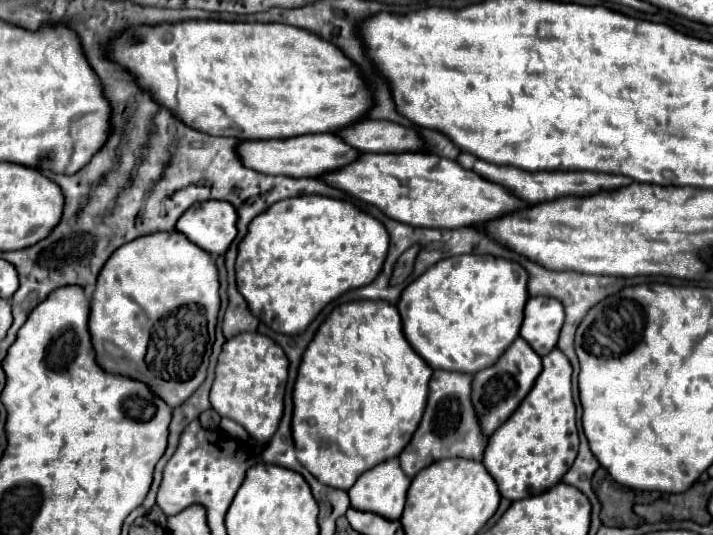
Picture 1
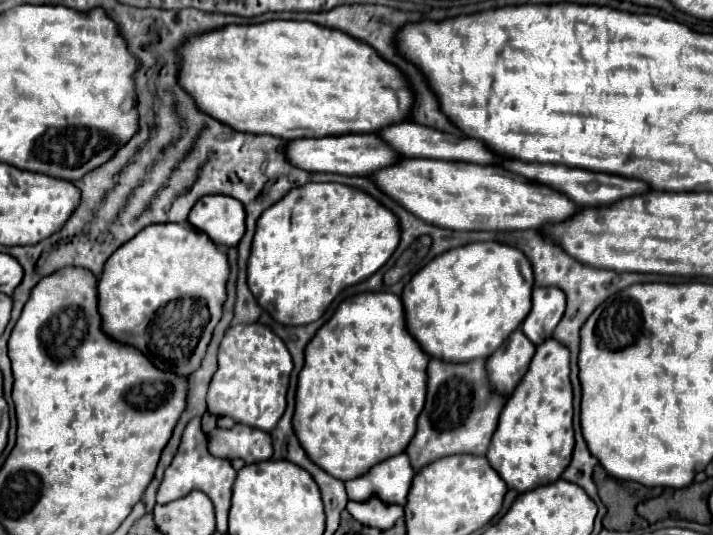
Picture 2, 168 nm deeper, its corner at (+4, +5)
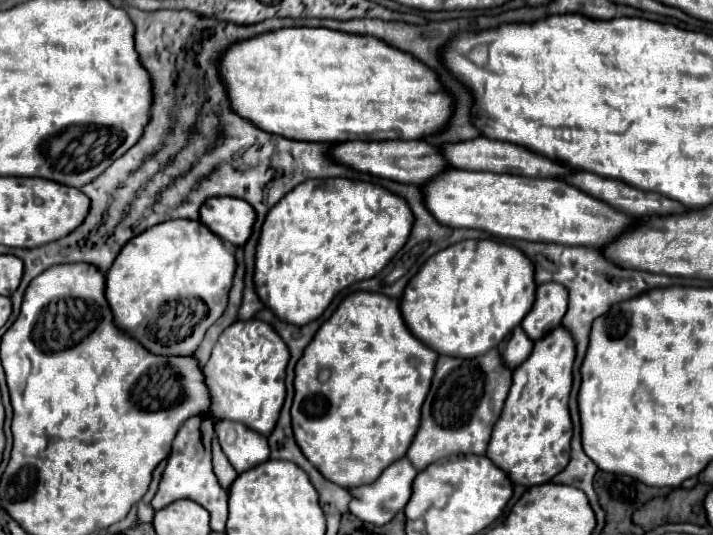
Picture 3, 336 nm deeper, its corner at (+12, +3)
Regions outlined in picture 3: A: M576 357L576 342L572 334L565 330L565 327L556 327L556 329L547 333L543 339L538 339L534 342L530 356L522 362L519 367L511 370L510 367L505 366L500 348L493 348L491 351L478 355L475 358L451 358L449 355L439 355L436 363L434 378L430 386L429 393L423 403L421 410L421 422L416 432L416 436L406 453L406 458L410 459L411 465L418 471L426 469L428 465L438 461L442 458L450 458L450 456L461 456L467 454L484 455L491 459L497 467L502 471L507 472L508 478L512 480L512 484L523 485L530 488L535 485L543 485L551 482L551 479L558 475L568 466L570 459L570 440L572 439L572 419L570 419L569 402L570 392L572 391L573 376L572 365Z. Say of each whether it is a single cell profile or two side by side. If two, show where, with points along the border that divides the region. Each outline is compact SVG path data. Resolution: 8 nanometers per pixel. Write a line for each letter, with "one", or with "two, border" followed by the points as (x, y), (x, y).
A: two, border (513, 370), (507, 396), (502, 403), (501, 412), (491, 430), (485, 453)

